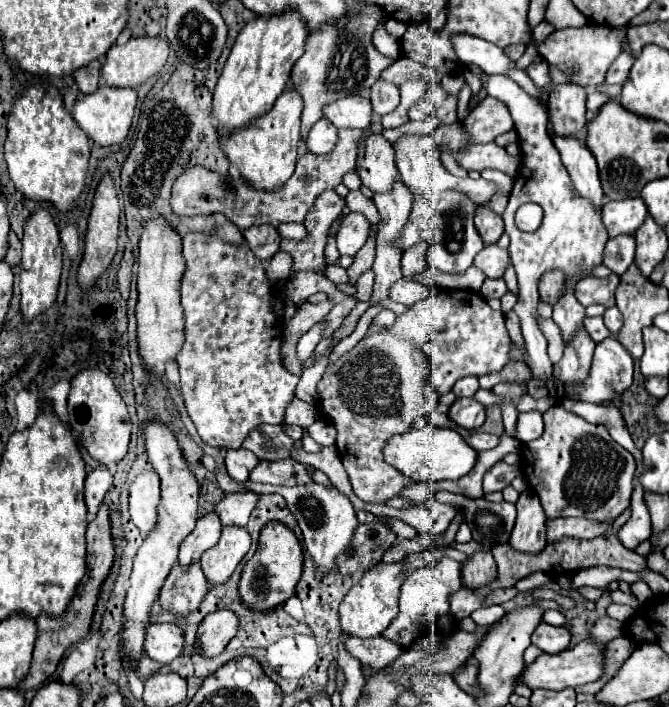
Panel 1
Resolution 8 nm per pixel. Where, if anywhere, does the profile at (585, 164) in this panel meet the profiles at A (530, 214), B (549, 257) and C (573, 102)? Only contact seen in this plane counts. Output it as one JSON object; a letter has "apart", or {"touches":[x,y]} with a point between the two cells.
{"A":"apart","B":{"touches":[569,173]},"C":{"touches":[563,134]}}

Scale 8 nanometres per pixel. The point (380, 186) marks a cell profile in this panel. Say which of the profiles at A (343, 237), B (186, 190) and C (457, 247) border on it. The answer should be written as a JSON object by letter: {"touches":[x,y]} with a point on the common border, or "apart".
{"A":"apart","B":{"touches":[358,149]},"C":"apart"}

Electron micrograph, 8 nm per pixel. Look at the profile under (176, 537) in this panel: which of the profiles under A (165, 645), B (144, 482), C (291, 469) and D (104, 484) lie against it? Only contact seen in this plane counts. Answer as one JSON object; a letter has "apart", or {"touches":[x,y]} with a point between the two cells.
{"A":{"touches":[144,636]},"B":{"touches":[159,502]},"C":"apart","D":"apart"}

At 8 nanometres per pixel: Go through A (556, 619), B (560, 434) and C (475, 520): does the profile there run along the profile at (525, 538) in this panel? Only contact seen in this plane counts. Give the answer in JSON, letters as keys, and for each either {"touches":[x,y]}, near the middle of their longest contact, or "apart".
{"A":"apart","B":{"touches":[539,502]},"C":{"touches":[514,523]}}

